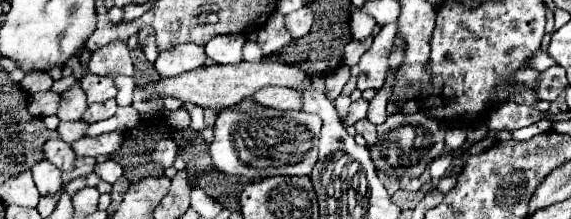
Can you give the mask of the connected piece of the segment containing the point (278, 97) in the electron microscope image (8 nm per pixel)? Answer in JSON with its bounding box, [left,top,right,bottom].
[249,87,303,109]

